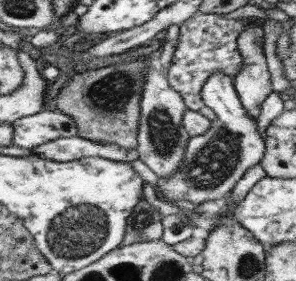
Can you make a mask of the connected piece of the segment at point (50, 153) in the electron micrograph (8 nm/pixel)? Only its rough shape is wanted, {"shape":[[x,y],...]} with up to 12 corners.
{"shape":[[81,135],[45,142],[31,153],[71,162],[91,156],[135,162],[139,149]]}

